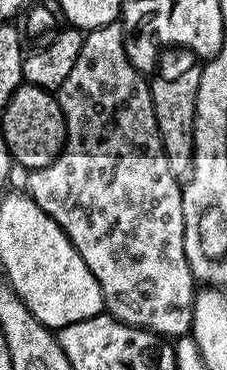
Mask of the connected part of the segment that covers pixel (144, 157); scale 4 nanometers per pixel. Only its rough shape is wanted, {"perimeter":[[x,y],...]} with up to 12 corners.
{"perimeter":[[119,21],[57,90],[30,170],[106,312],[190,334],[183,185]]}

